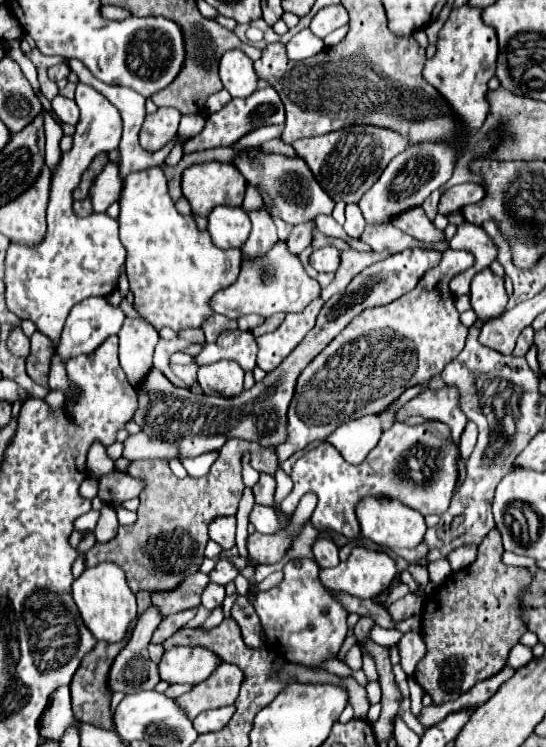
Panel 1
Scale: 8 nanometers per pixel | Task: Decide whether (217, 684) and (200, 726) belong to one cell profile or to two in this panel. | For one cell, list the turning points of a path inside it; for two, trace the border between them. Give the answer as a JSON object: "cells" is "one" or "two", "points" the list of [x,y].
{"cells":"two","points":[[192,720],[194,720],[196,717],[198,717],[198,715],[200,715],[200,713],[204,711],[217,709],[225,705],[235,704]]}

